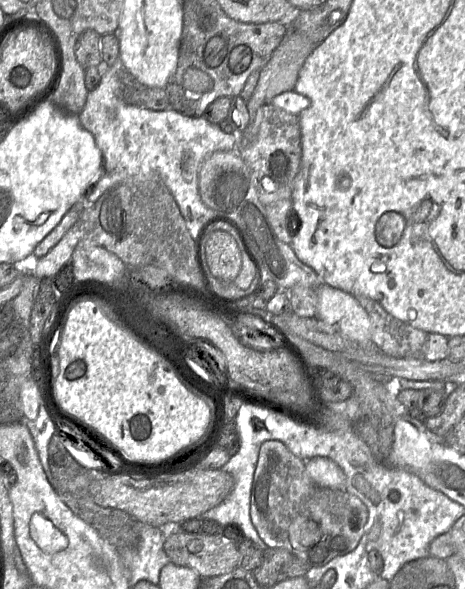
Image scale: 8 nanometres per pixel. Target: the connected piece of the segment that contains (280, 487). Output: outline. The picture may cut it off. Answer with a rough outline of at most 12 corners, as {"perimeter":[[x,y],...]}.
{"perimeter":[[281,441],[259,449],[250,517],[308,568],[353,551],[368,518]]}

